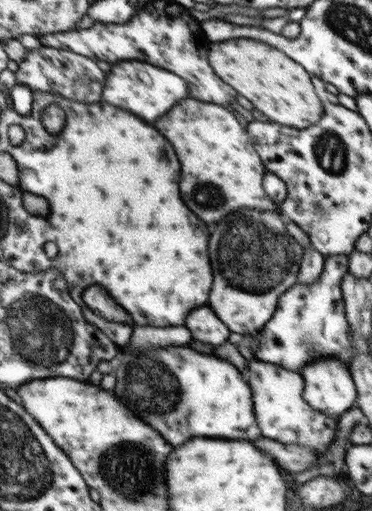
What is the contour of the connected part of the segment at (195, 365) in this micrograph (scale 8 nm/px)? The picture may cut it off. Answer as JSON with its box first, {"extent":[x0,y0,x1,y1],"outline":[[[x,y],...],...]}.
{"extent":[114,347,261,447],"outline":[[[166,347],[156,351],[144,351],[138,355],[126,355],[126,371],[124,377],[118,377],[120,389],[114,393],[122,397],[122,403],[132,409],[138,417],[142,417],[148,425],[158,429],[170,445],[180,447],[184,439],[192,437],[214,437],[214,439],[258,439],[261,437],[260,427],[256,425],[254,407],[252,407],[252,389],[244,383],[240,370],[228,361],[218,357],[196,353],[188,347]]]}

